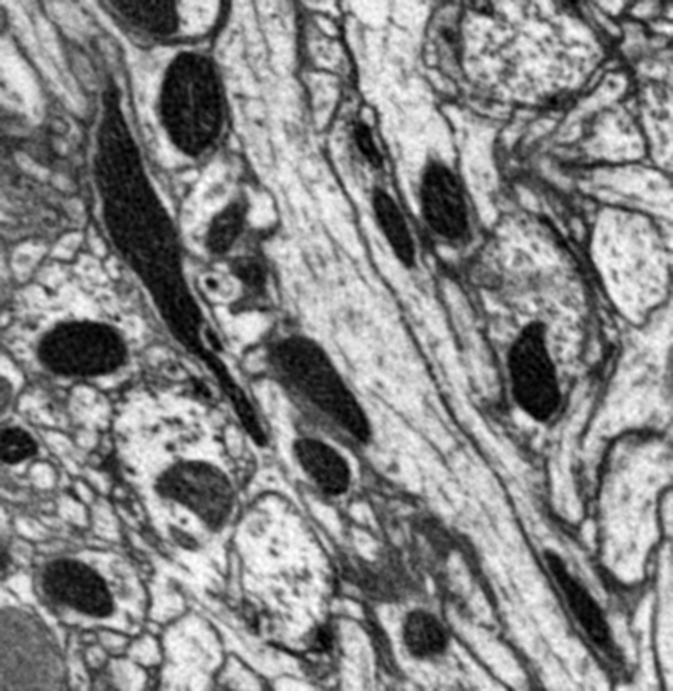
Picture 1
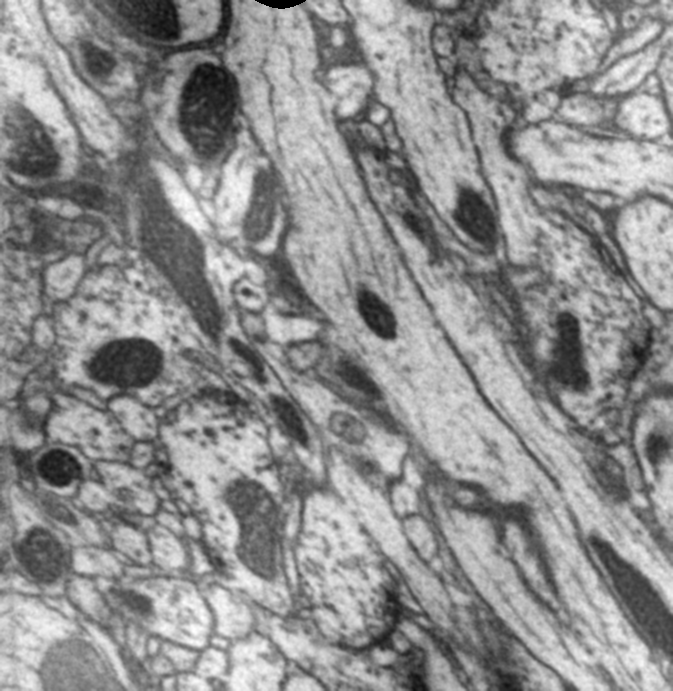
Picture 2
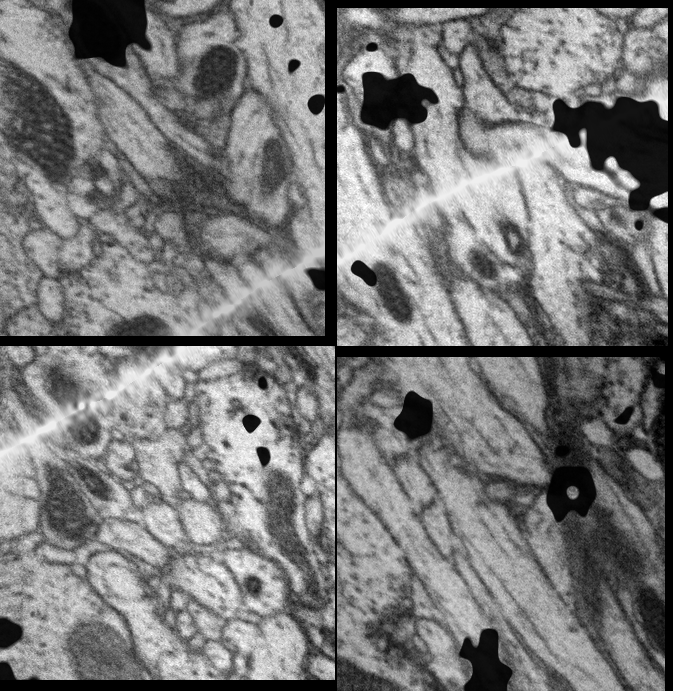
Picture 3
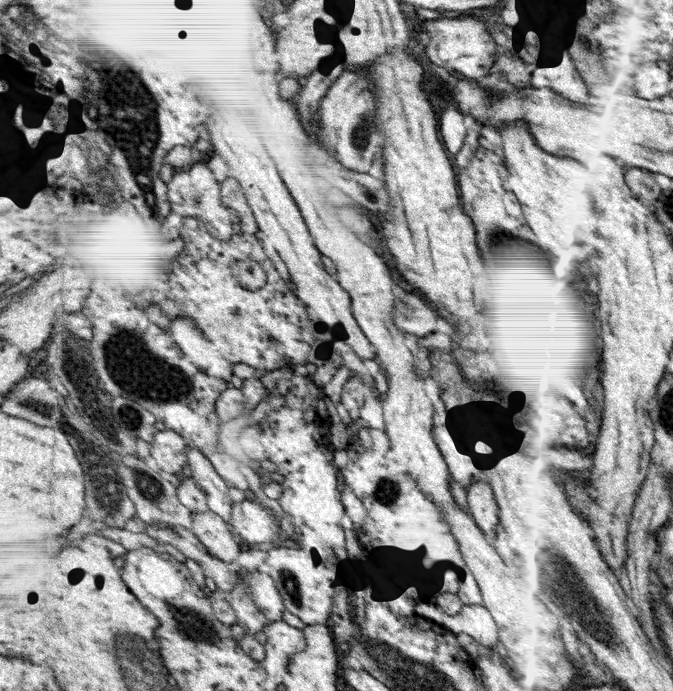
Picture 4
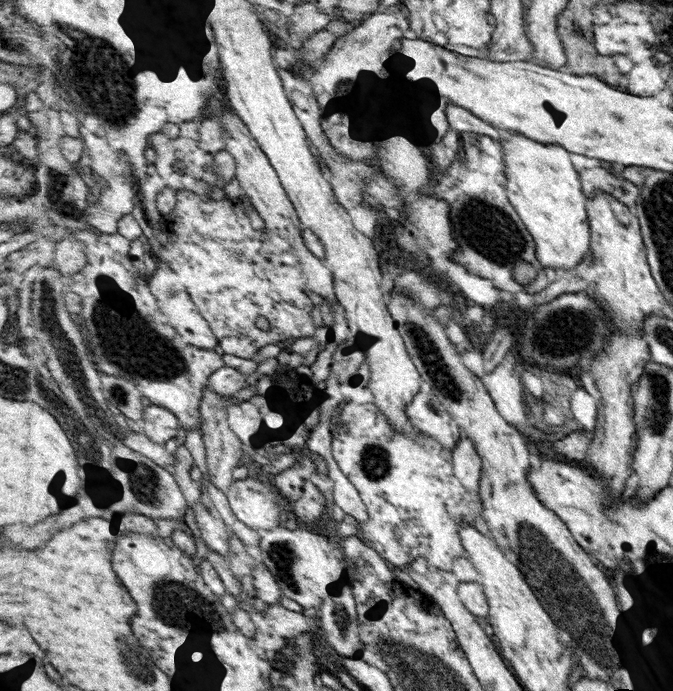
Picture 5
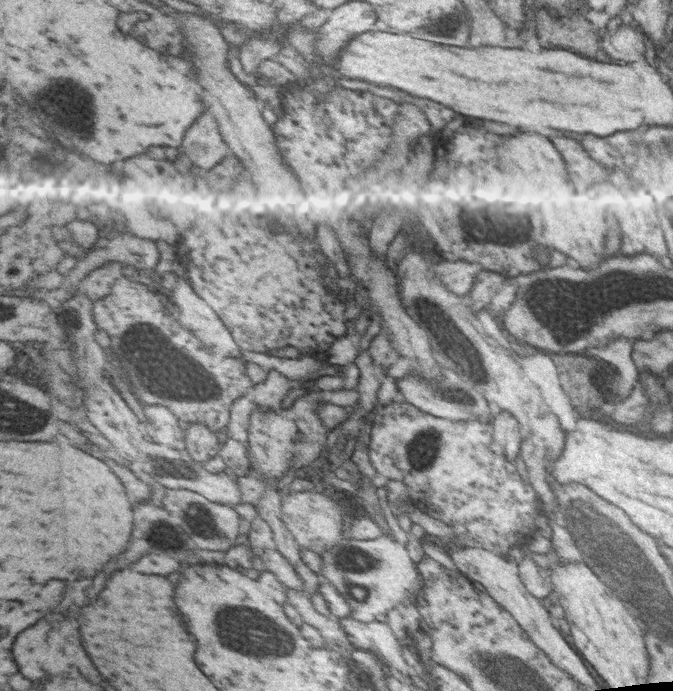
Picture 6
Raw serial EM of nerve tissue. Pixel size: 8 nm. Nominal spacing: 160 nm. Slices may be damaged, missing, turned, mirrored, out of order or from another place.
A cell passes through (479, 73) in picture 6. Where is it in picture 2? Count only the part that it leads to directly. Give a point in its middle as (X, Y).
(559, 154)

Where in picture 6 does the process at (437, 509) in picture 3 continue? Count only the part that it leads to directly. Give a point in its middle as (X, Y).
(508, 429)

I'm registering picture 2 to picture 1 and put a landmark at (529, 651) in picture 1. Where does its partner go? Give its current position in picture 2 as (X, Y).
(577, 633)

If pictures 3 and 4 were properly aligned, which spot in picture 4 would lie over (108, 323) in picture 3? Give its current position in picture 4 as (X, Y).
(173, 306)

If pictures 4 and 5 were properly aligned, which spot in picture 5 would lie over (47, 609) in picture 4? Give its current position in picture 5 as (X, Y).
(24, 585)

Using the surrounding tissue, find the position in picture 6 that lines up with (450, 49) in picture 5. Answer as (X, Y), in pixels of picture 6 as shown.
(407, 37)

